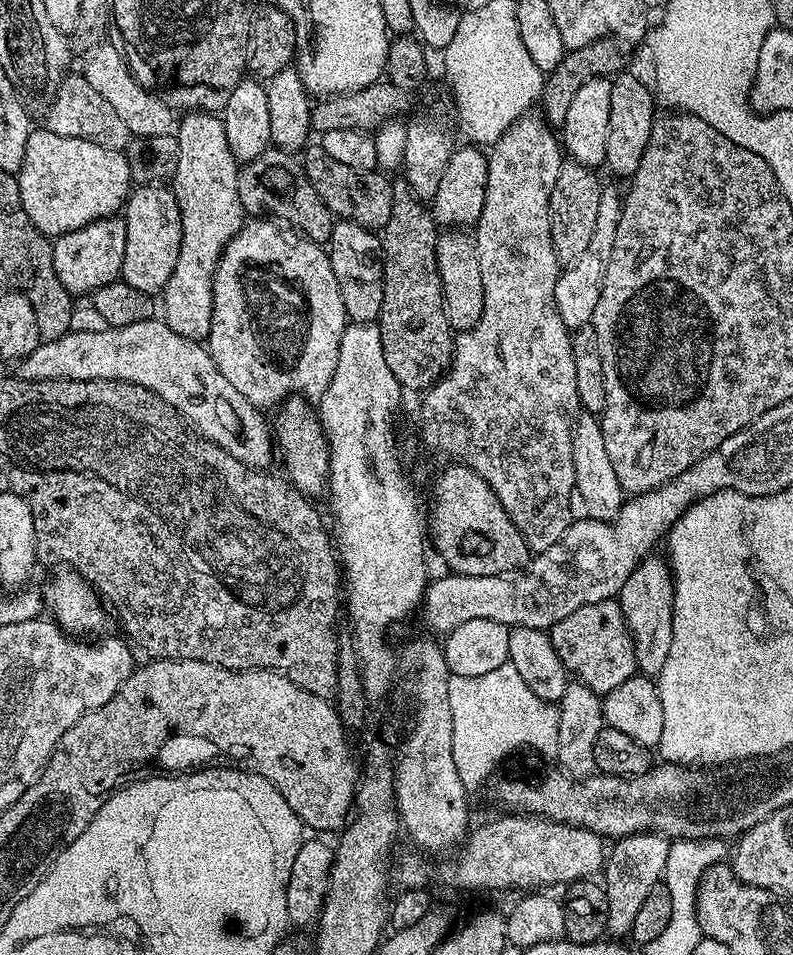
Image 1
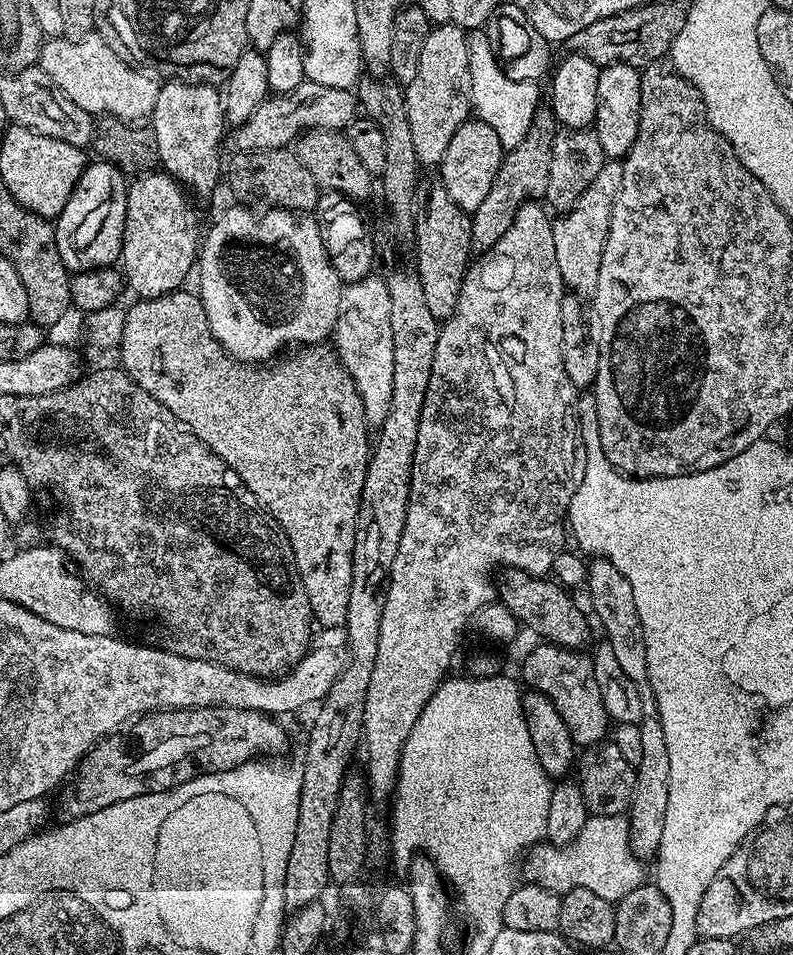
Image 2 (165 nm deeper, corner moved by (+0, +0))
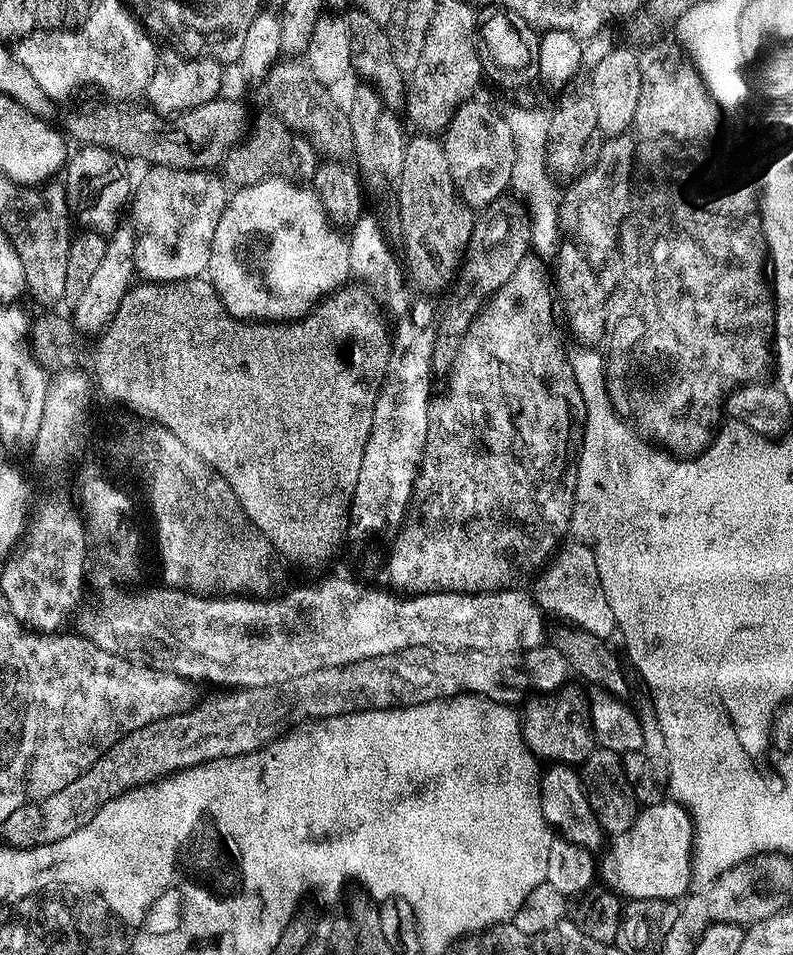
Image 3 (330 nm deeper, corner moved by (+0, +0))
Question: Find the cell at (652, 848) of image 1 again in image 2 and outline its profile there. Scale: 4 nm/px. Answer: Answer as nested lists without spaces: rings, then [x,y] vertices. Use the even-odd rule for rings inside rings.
[[[603,558],[593,559],[588,564],[587,584],[592,608],[612,647],[609,648],[610,655],[616,659],[626,678],[630,678],[642,702],[639,722],[642,750],[634,764],[634,794],[626,815],[632,851],[641,858],[655,857],[662,842],[662,822],[666,822],[666,801],[670,798],[670,753],[666,750],[666,734],[662,734],[660,715],[656,713],[656,699],[652,687],[648,685],[648,642],[642,634],[642,622],[638,622],[640,610],[634,606],[634,592],[630,590],[630,582],[626,582],[616,564]]]

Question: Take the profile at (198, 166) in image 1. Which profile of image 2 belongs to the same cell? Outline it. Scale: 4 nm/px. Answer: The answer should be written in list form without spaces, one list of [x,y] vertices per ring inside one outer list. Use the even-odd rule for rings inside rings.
[[[184,80],[161,83],[158,102],[154,102],[150,117],[150,127],[158,142],[159,167],[189,193],[210,195],[216,183],[222,180],[220,139],[223,136],[225,139],[226,121],[221,89],[211,88],[208,84],[187,84]]]

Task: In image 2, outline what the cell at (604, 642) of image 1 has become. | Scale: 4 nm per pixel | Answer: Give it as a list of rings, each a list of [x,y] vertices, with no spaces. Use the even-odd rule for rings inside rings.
[[[540,642],[537,645],[520,668],[521,674],[524,675],[523,683],[528,683],[529,689],[541,692],[555,706],[558,714],[562,714],[562,722],[566,722],[573,744],[587,746],[601,743],[607,737],[604,736],[607,732],[609,735],[610,721],[606,706],[602,706],[602,698],[598,694],[593,657],[583,656],[583,651],[563,648],[557,644]]]

